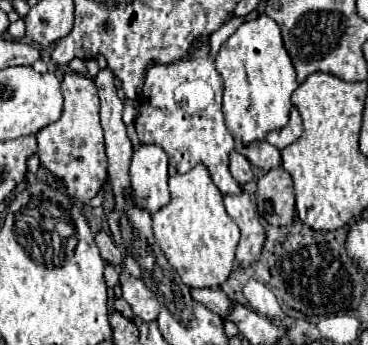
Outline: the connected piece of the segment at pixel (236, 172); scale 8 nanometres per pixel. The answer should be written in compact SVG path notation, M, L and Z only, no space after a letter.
M231 151L231 157L229 157L229 171L233 175L233 179L239 183L239 185L245 185L247 181L253 179L253 171L251 171L251 163L237 151Z

